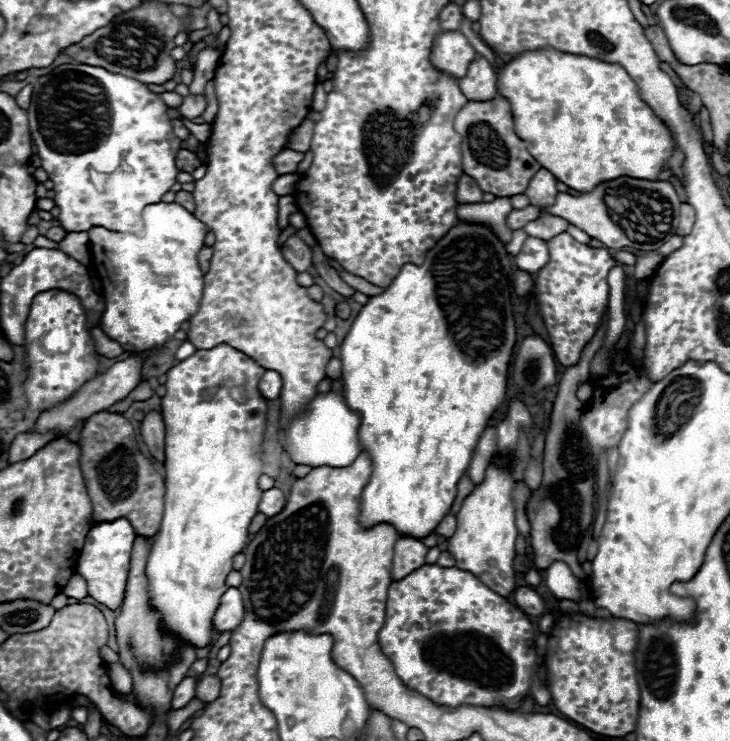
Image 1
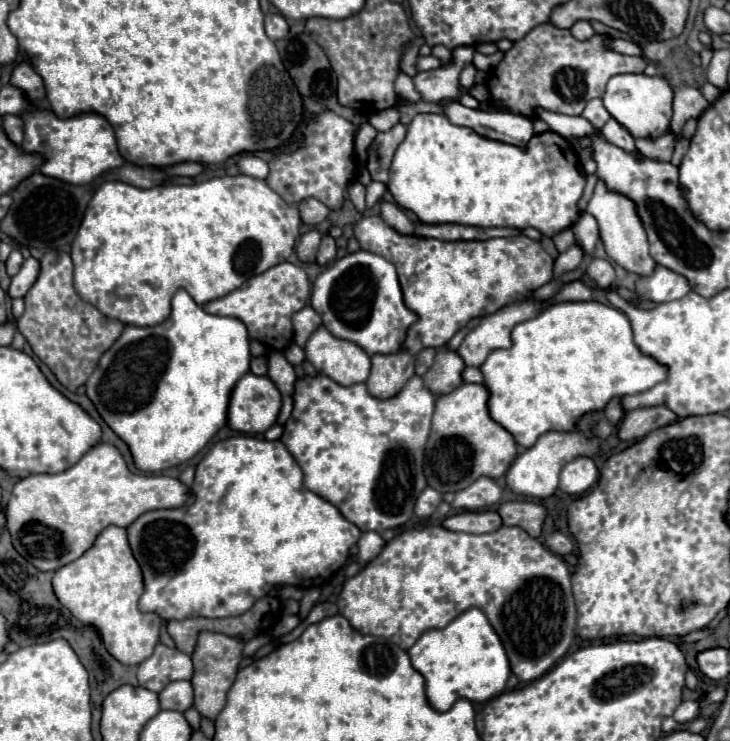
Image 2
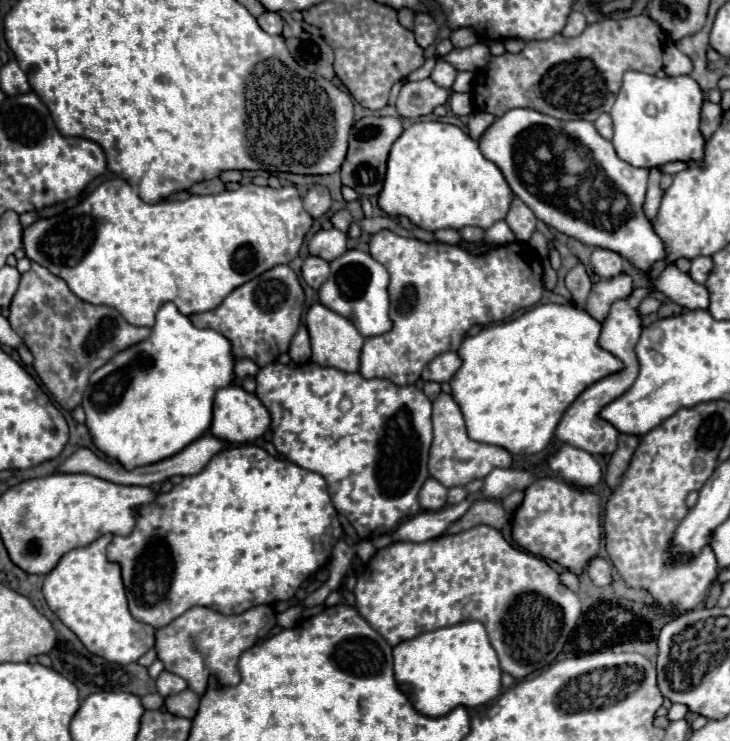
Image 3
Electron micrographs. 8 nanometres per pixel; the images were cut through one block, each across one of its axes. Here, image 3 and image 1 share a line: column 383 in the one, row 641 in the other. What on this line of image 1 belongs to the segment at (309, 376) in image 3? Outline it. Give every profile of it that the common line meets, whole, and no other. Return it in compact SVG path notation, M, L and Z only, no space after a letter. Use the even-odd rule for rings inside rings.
M424 564L388 588L386 620L380 630L380 650L388 656L396 676L414 692L440 706L504 706L518 708L528 696L536 670L534 626L522 610L484 586L472 572Z

